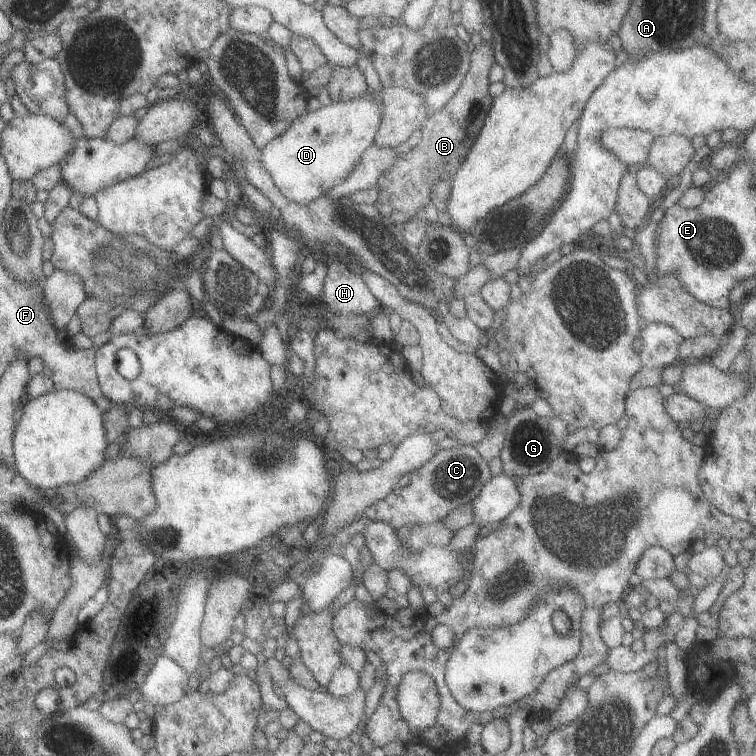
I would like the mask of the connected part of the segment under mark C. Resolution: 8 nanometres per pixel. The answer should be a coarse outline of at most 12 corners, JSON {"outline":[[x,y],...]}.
{"outline":[[475,445],[440,449],[366,509],[397,531],[471,504],[491,476]]}

